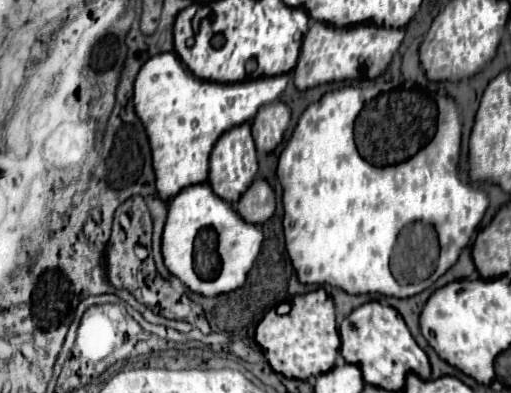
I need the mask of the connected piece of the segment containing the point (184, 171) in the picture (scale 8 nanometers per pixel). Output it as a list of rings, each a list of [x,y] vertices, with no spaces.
[[[161,53],[159,57],[147,59],[135,79],[135,113],[143,121],[143,127],[147,129],[159,197],[163,197],[163,201],[169,203],[181,189],[195,183],[205,183],[209,175],[209,153],[219,135],[235,125],[251,121],[261,105],[279,99],[287,87],[287,81],[289,81],[287,75],[277,75],[243,83],[213,83],[193,77],[191,71],[179,61],[175,53]]]

